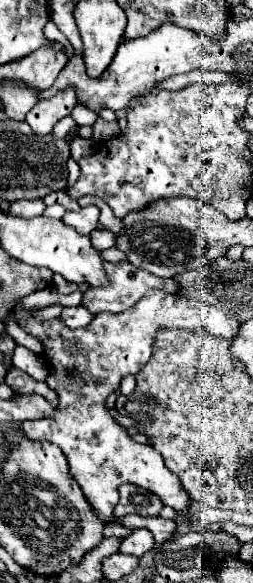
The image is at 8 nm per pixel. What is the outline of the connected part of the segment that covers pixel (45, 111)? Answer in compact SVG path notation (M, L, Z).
M65 88L63 92L57 92L55 96L51 96L51 100L41 100L35 108L31 108L27 112L25 122L37 134L49 134L59 118L71 114L75 104L77 104L75 88Z

